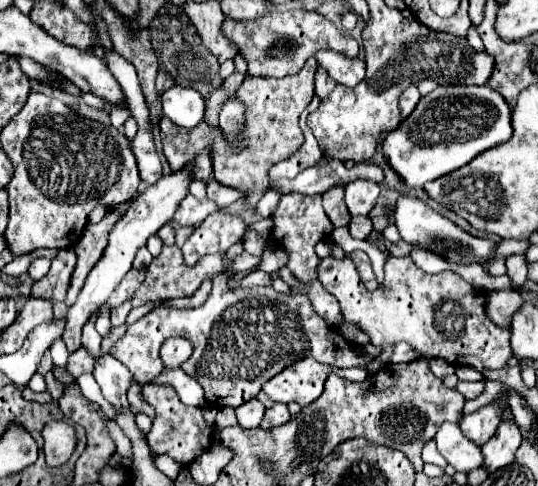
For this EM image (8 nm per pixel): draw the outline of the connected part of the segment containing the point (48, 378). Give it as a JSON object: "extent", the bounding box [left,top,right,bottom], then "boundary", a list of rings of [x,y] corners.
{"extent":[45,371,63,400],"boundary":[[[52,371],[48,372],[45,375],[45,382],[46,382],[46,391],[48,391],[52,398],[55,400],[59,400],[59,398],[63,394],[63,386],[59,383],[59,381],[53,377]]]}

